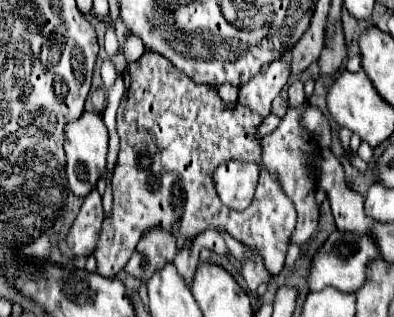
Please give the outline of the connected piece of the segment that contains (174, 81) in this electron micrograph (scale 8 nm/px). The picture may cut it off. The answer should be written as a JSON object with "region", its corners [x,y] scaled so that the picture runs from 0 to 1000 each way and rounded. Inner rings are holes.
{"region":[[[371,161],[355,192],[325,199],[310,243],[315,306],[299,338],[305,489],[279,571],[289,609],[289,659],[284,685],[264,691],[254,760],[239,785],[249,861],[264,874],[294,874],[305,855],[315,855],[355,748],[391,710],[406,710],[411,722],[437,729],[437,741],[472,754],[492,754],[523,722],[574,722],[594,754],[635,773],[635,785],[655,785],[675,823],[675,842],[695,868],[706,868],[721,842],[731,754],[751,716],[751,659],[741,634],[716,609],[716,596],[706,596],[695,558],[680,558],[680,546],[665,539],[665,571],[655,577],[650,621],[635,659],[594,672],[589,659],[563,647],[538,558],[563,514],[589,502],[655,514],[660,438],[645,432],[645,394],[660,394],[665,375],[609,325],[599,338],[574,338],[553,312],[548,281],[533,281],[528,268],[492,268],[492,256],[482,256],[462,224],[442,218],[442,205],[431,205],[416,180],[381,161]]]}

